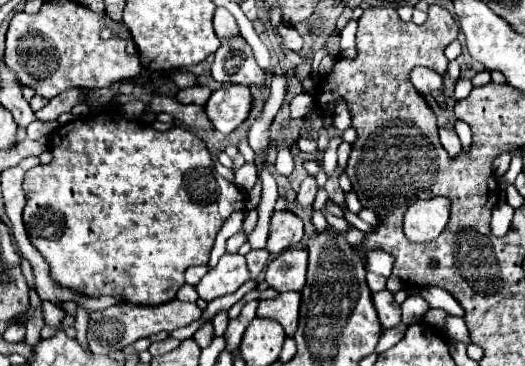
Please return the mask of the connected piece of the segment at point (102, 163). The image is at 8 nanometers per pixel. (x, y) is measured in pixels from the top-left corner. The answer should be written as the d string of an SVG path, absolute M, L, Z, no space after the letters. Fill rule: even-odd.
M106 115L106 119L74 119L66 125L60 125L48 137L48 147L52 153L52 161L48 165L38 165L26 173L24 179L24 193L26 193L26 207L24 207L24 225L32 245L42 253L46 263L50 265L50 277L64 289L72 293L80 293L86 297L102 297L102 295L118 295L122 303L132 305L162 305L166 301L174 301L178 289L186 283L184 271L192 265L206 265L210 251L214 247L214 239L224 225L224 221L234 211L246 209L246 195L234 183L226 181L222 175L216 173L212 165L212 157L206 151L202 139L192 135L186 127L172 127L164 133L152 129L150 125L136 125L132 119L124 119L120 115Z

